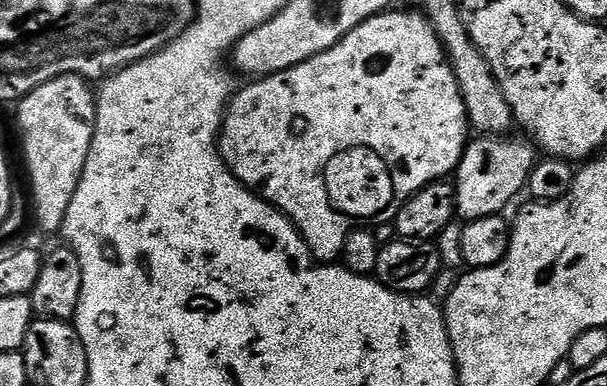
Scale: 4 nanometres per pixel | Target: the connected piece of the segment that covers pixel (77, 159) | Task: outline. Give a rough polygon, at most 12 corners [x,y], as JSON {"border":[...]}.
{"border":[[82,76],[18,101],[33,220],[58,233],[77,194],[97,96]]}

